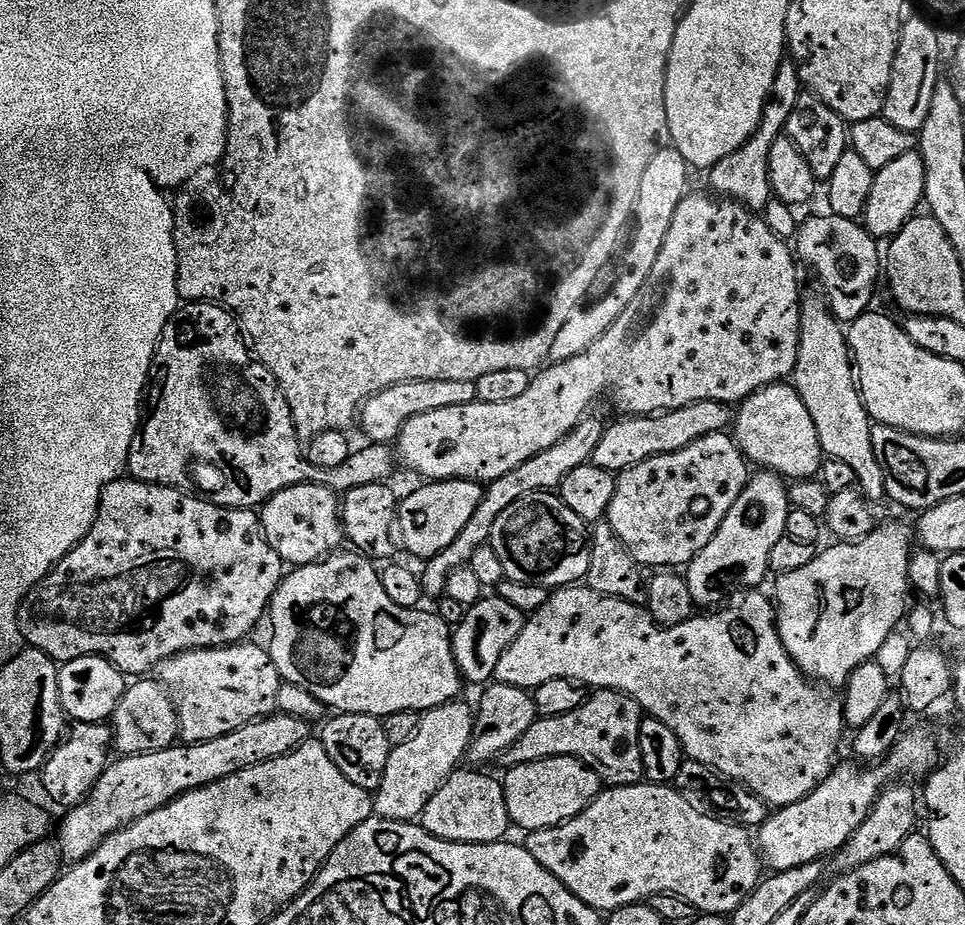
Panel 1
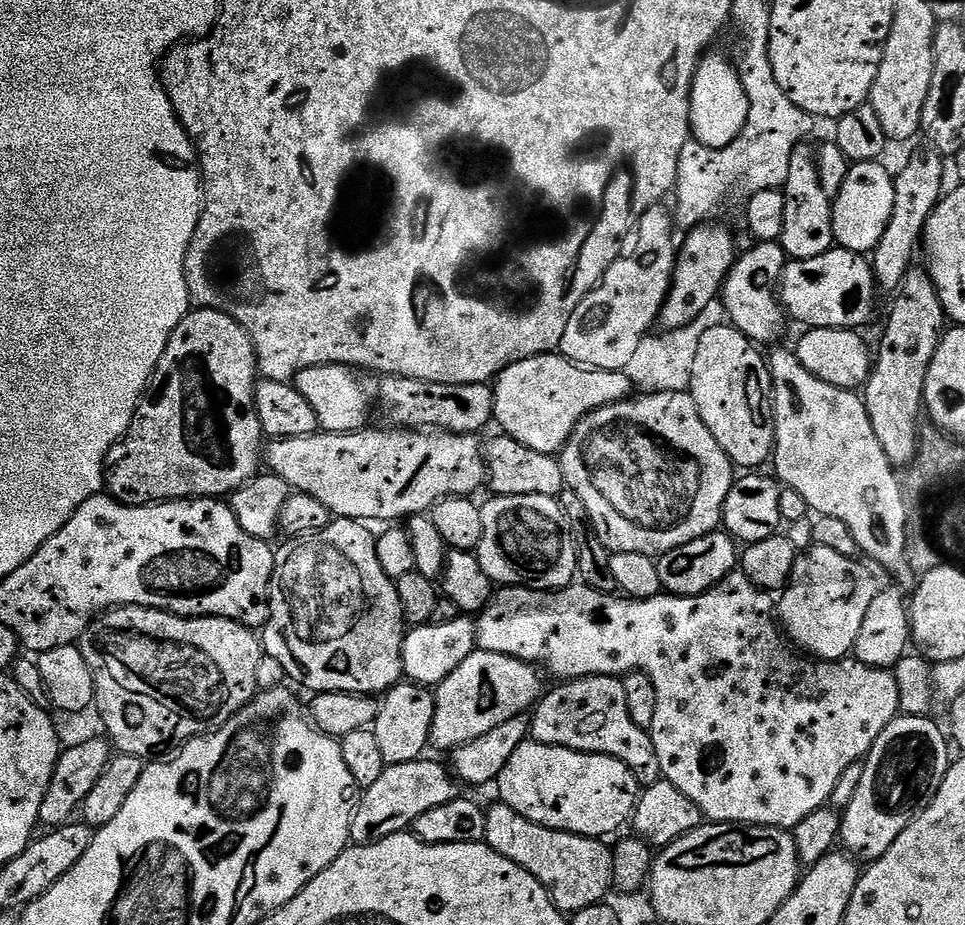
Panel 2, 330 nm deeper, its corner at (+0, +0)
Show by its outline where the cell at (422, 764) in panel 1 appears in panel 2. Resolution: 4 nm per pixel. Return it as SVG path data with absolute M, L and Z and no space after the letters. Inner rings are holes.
M474 651L454 674L450 674L441 684L435 685L436 709L434 710L434 722L432 723L432 738L430 741L433 749L437 748L445 754L461 748L466 742L474 742L474 738L482 738L494 730L494 726L502 726L515 716L523 716L539 701L542 695L537 669L524 660L519 660L506 654L497 652Z

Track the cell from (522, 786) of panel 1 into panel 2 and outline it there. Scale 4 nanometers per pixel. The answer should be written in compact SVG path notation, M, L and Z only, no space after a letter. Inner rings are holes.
M525 742L518 746L518 750L514 750L510 762L506 762L502 770L498 787L502 803L518 810L522 818L530 818L530 822L538 822L538 826L546 826L559 832L593 838L608 838L611 832L618 831L623 824L625 827L632 819L632 811L640 801L642 791L642 785L636 781L632 771L618 758L593 752L575 752L569 748L535 742Z

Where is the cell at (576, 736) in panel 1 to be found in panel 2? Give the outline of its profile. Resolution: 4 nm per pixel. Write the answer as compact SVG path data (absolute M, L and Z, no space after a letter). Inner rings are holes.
M579 676L577 680L566 680L557 685L541 695L531 713L530 736L535 743L618 758L644 788L654 786L662 779L654 739L649 729L638 726L630 716L623 679Z

